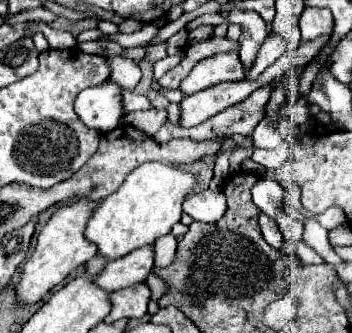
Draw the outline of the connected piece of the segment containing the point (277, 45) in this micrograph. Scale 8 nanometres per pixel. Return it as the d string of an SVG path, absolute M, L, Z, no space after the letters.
M273 32L267 36L265 44L261 46L259 50L259 56L257 56L257 62L253 64L253 68L247 72L247 80L257 80L261 76L261 72L265 68L269 68L279 56L283 54L283 40L277 38Z

